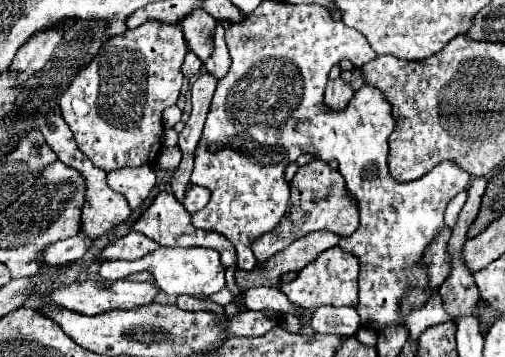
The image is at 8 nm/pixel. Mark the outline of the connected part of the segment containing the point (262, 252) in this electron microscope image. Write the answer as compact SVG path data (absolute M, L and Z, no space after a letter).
M314 159L308 165L300 167L294 179L290 181L290 203L284 217L274 229L264 233L264 237L252 241L252 253L256 255L258 263L264 263L268 257L276 255L278 251L286 249L290 243L308 233L328 229L338 233L340 237L348 237L348 233L354 233L356 227L358 227L356 201L346 193L342 175L336 169L332 169L326 161Z

